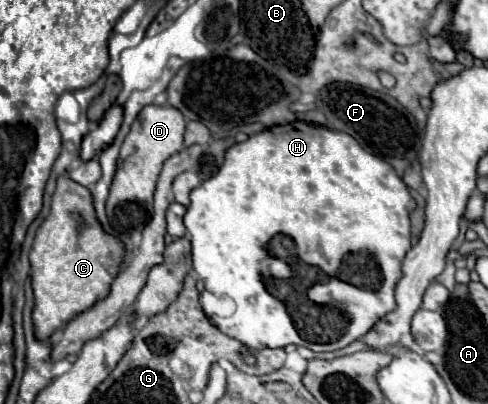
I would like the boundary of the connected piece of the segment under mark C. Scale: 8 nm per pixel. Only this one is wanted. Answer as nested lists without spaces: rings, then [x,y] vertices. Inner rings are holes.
[[[68,175],[58,177],[58,185],[52,195],[52,211],[38,227],[30,249],[34,289],[32,323],[36,339],[46,341],[78,313],[84,313],[96,301],[104,299],[110,293],[114,277],[122,269],[124,253],[124,243],[118,237],[104,233],[100,221],[96,219],[90,191],[72,181]]]

